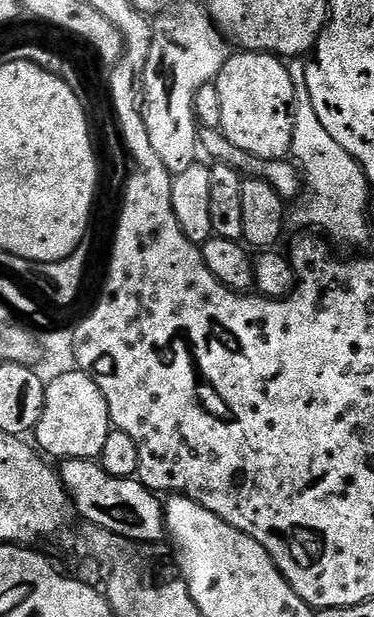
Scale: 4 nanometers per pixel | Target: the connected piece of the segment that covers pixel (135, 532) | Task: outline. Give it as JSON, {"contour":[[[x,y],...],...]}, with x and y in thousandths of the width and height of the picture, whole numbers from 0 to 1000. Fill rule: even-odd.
{"contour":[[[195,744],[168,747],[152,765],[179,799],[190,804],[198,827],[222,836],[225,846],[374,880],[425,880],[441,870],[441,818],[417,801],[361,773],[316,773],[275,762],[262,746]]]}

